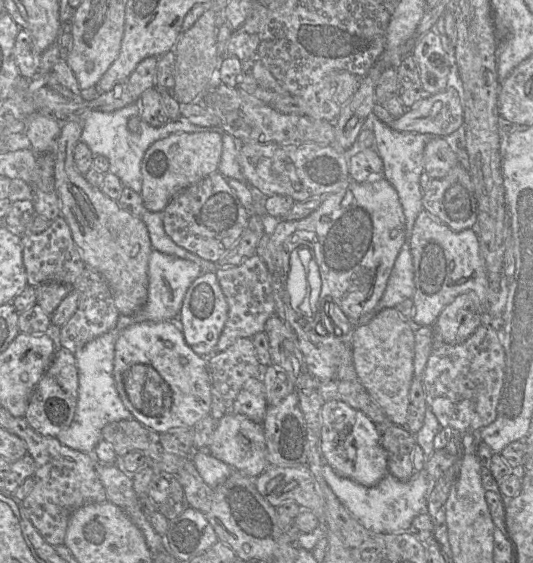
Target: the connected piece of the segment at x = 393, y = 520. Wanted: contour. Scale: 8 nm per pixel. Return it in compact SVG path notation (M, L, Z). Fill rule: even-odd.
M326 462L323 463L324 478L345 508L368 530L384 534L409 532L410 526L421 513L427 512L428 476L415 471L406 481L401 481L390 472L375 486L367 487L352 479L338 475Z

